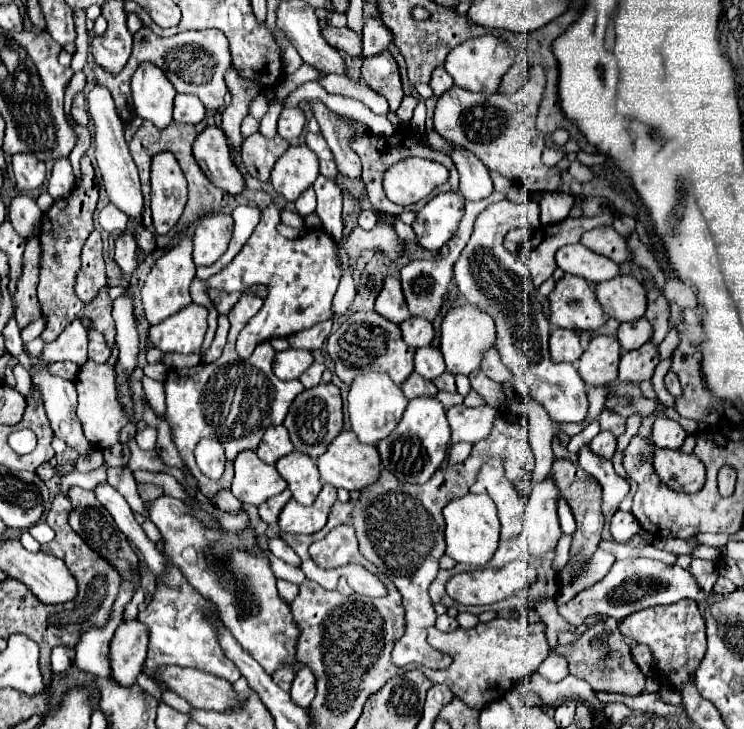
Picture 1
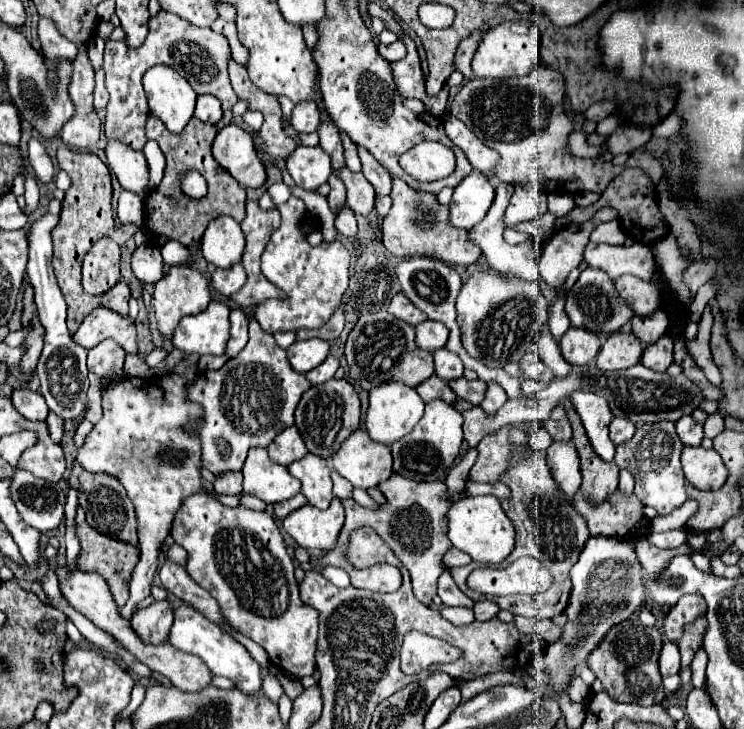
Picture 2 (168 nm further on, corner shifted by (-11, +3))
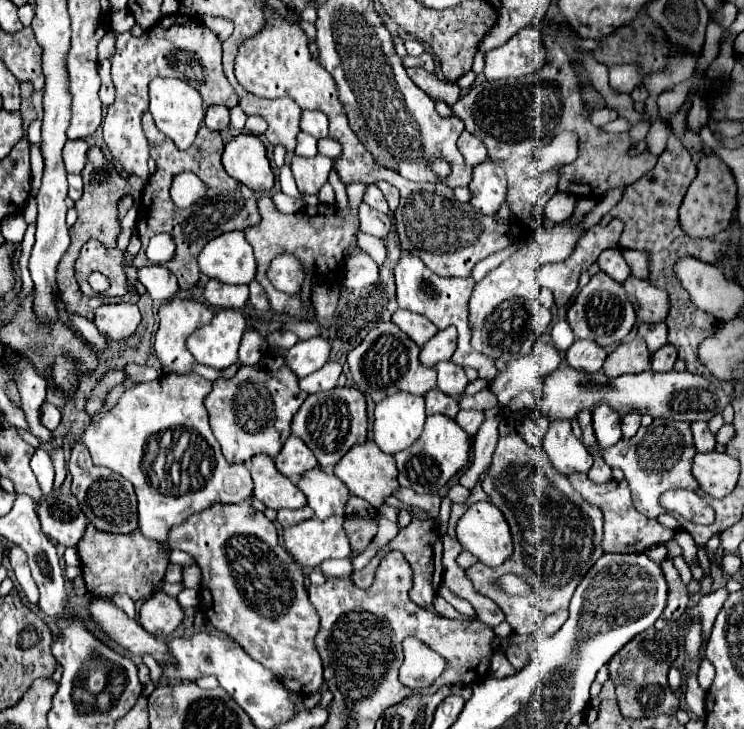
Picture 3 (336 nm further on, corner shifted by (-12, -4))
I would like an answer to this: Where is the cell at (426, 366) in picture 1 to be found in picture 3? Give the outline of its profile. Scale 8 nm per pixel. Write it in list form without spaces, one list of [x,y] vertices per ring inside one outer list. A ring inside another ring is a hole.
[[[440,361],[436,365],[436,371],[438,371],[438,389],[446,395],[460,395],[464,391],[464,387],[468,385],[468,379],[466,379],[466,373],[464,373],[464,367],[460,365],[454,365],[452,361]]]

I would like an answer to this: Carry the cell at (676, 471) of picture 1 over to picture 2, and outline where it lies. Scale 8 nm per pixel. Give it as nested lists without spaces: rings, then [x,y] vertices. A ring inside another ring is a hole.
[[[685,446],[681,464],[685,478],[699,490],[719,490],[727,480],[727,468],[715,450]]]

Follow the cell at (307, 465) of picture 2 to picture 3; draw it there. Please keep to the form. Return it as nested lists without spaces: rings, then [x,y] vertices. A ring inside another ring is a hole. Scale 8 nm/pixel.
[[[320,467],[302,473],[298,487],[306,495],[308,505],[314,509],[316,517],[320,519],[344,513],[344,503],[350,497],[346,485],[336,475],[324,473]]]

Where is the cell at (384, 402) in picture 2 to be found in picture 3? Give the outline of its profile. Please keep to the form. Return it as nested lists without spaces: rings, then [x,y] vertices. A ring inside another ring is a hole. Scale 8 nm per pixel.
[[[398,391],[376,403],[374,443],[384,453],[398,453],[420,437],[424,419],[424,399],[406,391]]]

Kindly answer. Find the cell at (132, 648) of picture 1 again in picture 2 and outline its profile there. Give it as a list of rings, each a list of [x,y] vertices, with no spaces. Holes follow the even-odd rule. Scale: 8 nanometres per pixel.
[[[157,600],[147,608],[141,608],[131,618],[133,630],[147,644],[161,644],[169,636],[173,624],[173,606],[169,600]]]

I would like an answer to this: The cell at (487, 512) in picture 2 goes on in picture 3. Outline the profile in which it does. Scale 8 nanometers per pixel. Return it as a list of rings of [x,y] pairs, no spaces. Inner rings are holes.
[[[490,501],[472,503],[466,509],[466,513],[460,517],[460,521],[456,525],[456,537],[466,551],[470,551],[478,561],[482,561],[488,567],[498,567],[512,555],[510,527],[508,527],[504,515],[500,513],[500,509],[496,505],[492,505]]]

